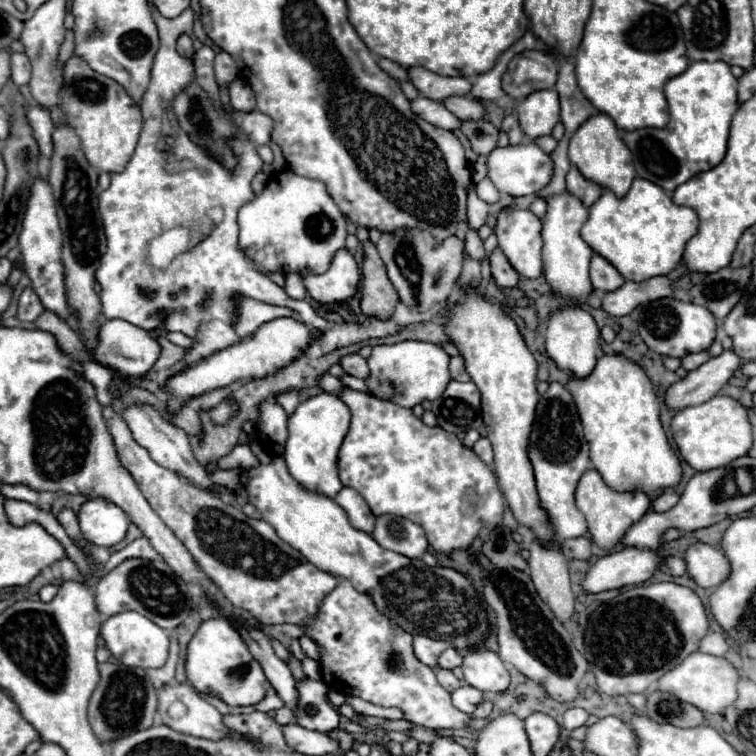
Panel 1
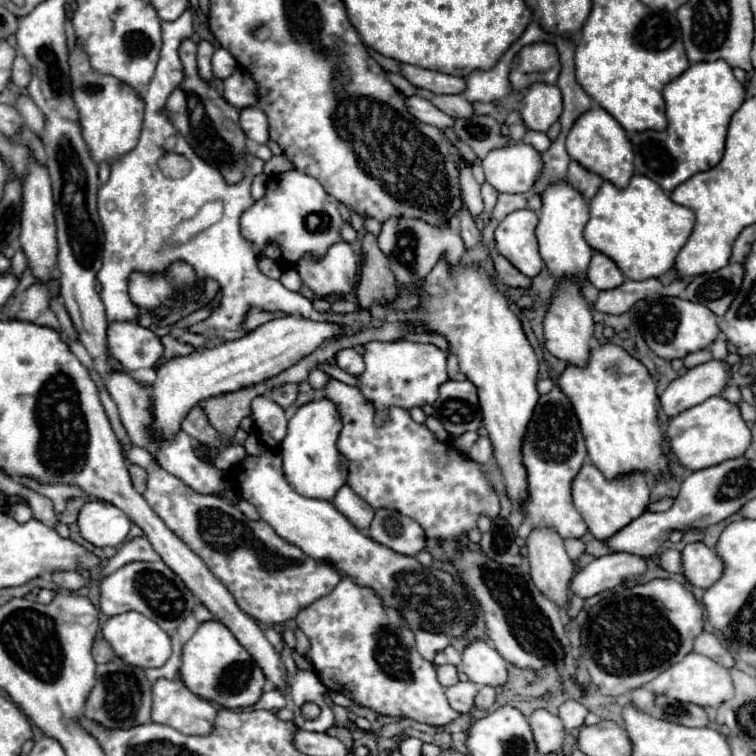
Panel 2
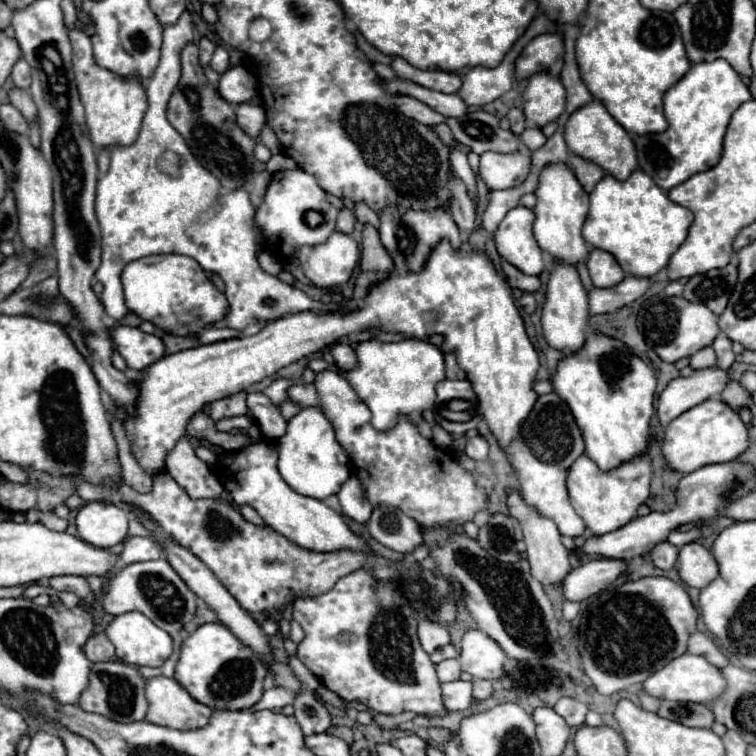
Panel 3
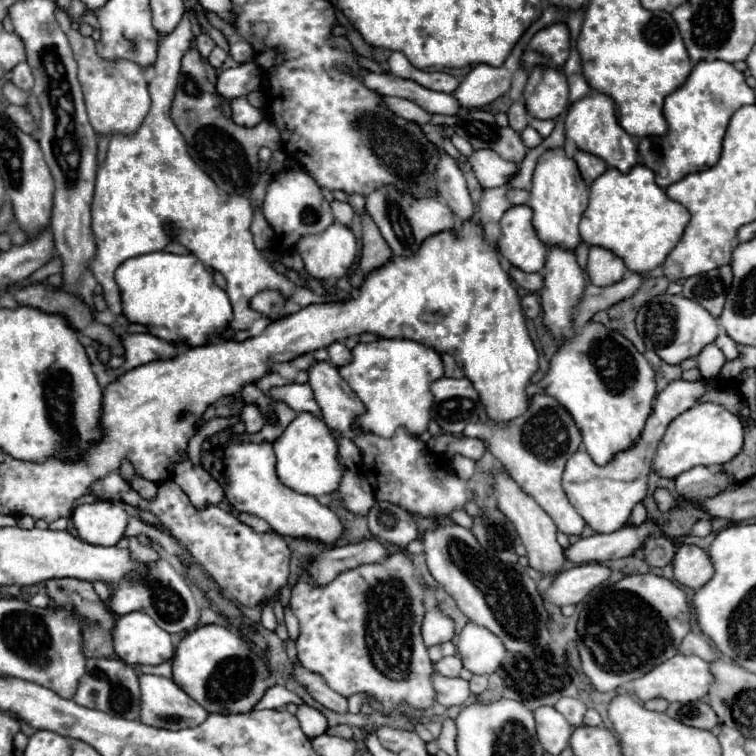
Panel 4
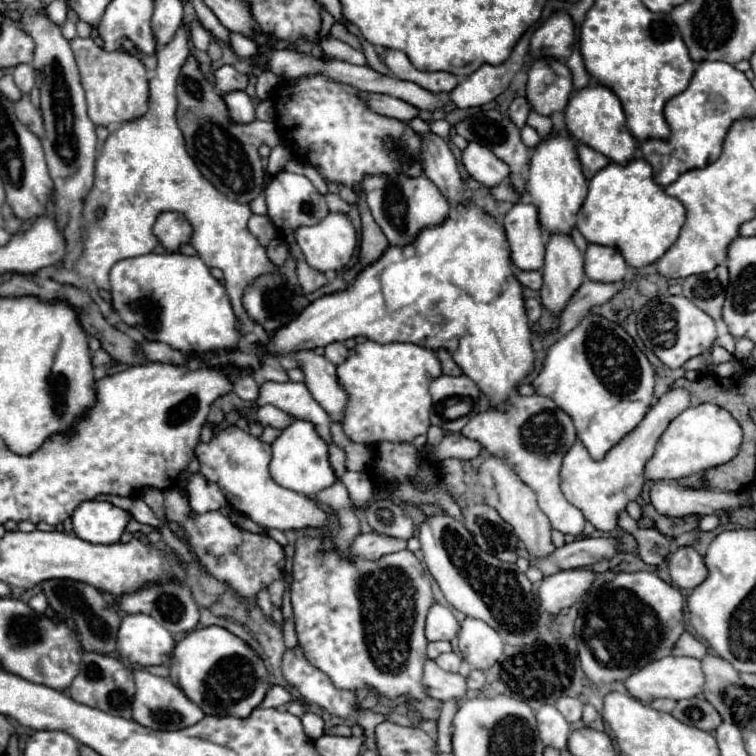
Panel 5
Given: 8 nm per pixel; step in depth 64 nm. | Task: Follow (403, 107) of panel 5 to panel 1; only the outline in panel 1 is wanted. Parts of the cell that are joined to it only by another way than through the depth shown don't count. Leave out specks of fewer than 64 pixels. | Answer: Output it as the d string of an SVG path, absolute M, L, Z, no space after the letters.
M420 96L412 102L412 110L426 122L440 126L444 130L458 130L462 126L462 120L456 118L454 114L450 114L450 110L446 110L446 106L442 106L442 102L434 102L424 96Z

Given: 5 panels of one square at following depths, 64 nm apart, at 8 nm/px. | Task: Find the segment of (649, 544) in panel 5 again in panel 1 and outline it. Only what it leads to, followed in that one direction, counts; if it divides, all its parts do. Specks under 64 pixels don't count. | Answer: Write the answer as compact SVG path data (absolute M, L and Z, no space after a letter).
M670 556L670 558L666 558L666 566L670 568L670 572L674 574L674 576L686 576L688 572L686 572L686 562L684 562L684 558L680 558L680 556Z

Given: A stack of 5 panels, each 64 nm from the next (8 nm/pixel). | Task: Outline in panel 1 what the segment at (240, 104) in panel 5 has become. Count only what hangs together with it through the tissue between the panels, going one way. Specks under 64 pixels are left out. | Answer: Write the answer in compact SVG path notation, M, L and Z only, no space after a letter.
M258 110L250 112L242 120L242 132L248 140L252 140L256 146L268 144L270 142L270 132L272 132L274 122L270 122L270 116L260 114Z

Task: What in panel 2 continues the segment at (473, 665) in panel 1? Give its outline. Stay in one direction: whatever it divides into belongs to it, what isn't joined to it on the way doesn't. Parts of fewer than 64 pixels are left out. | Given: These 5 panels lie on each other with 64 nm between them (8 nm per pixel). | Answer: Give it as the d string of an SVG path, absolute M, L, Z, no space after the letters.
M476 640L470 646L466 646L460 670L468 676L470 682L480 686L496 688L508 682L504 658L486 640Z

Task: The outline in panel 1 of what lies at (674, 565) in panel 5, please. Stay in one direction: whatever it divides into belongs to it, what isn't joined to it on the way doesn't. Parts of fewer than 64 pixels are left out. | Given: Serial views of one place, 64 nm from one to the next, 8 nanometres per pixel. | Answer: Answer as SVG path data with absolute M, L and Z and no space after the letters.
M692 544L686 550L688 574L702 588L716 588L730 576L730 562L720 548L710 544Z

